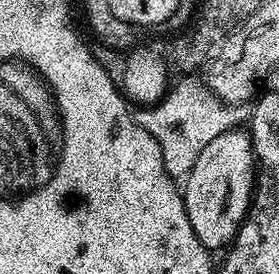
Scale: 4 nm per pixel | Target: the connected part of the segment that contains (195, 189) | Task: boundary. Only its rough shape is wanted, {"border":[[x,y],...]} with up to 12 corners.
{"border":[[251,135],[209,140],[181,186],[208,252],[231,245],[257,177]]}

